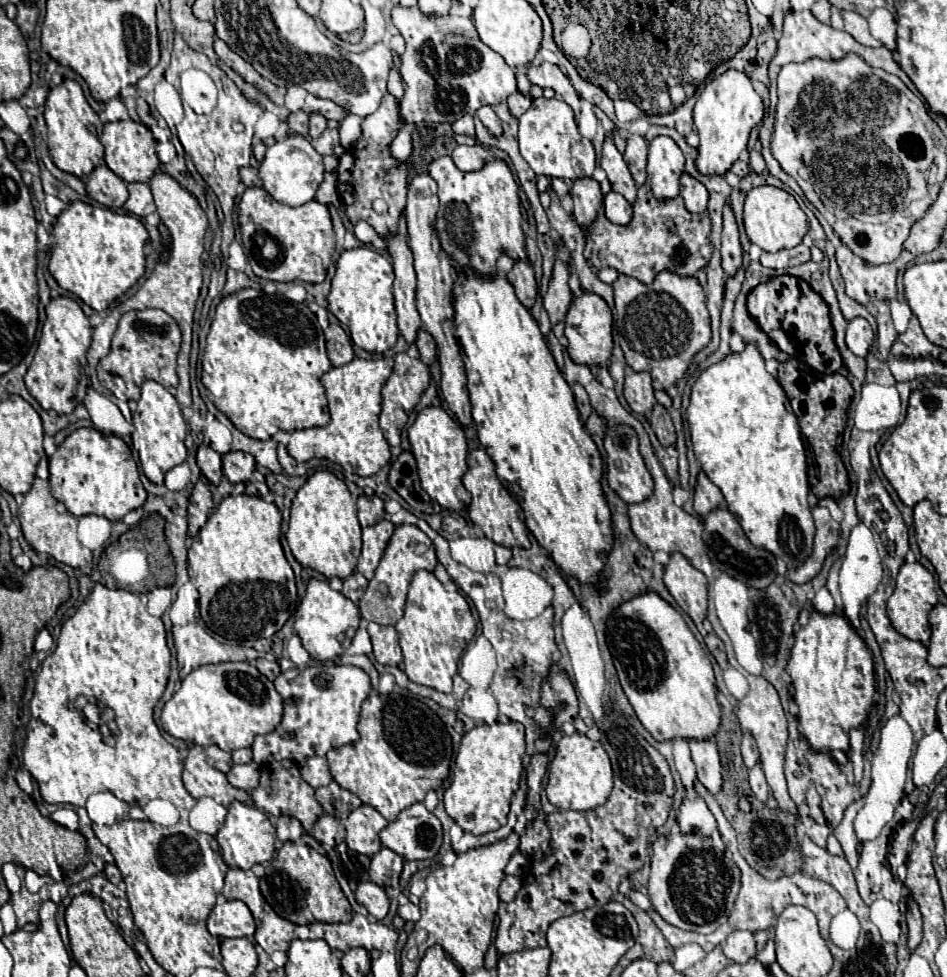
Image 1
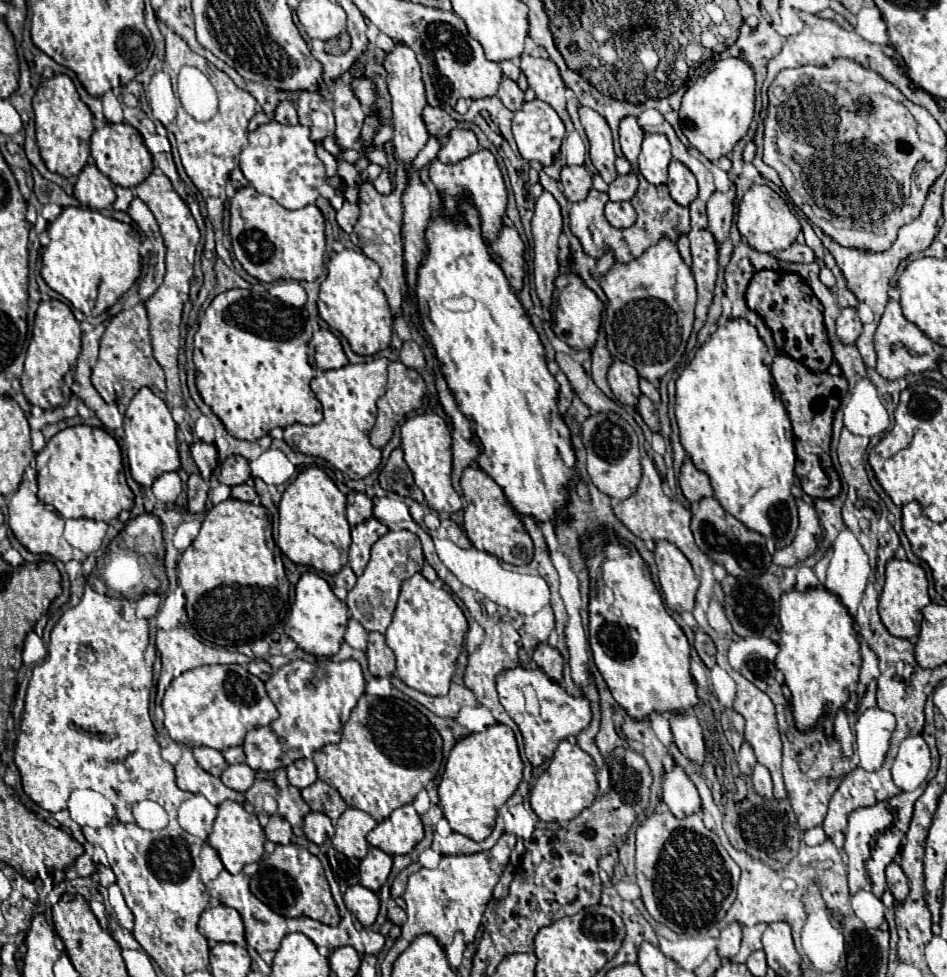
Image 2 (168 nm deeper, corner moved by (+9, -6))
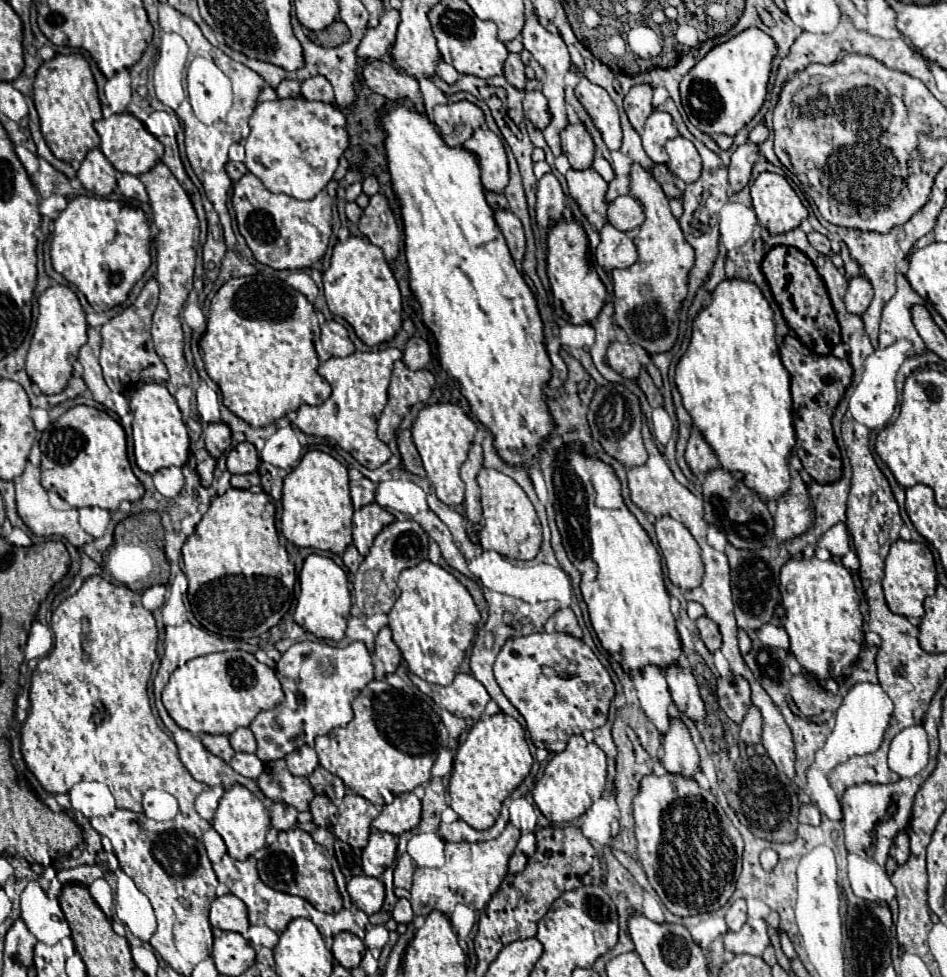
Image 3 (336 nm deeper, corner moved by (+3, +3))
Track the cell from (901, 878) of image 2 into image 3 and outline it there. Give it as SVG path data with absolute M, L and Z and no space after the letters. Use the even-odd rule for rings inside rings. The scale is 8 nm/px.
M900 830L900 832L896 834L894 844L892 844L892 848L890 848L890 854L894 856L894 860L896 860L898 864L906 862L906 858L910 856L910 842L908 842L906 830Z

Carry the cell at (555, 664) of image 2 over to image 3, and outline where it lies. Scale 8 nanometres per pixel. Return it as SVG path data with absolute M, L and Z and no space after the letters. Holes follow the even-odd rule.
M562 608L562 610L554 612L544 628L546 628L546 632L568 632L568 634L574 634L576 638L582 638L582 630L578 626L578 620L576 620L572 608Z

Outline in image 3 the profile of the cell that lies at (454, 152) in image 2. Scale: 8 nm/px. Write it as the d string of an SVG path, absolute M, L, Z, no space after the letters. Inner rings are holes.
M460 100L434 106L432 120L448 146L462 146L470 134L484 124L484 112L476 104Z

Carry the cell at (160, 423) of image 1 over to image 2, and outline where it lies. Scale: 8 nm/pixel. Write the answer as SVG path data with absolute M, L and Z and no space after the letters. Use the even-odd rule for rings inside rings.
M142 387L130 401L126 413L124 413L124 443L130 463L130 473L136 483L150 487L156 477L160 477L166 471L178 471L180 459L178 459L178 441L176 441L176 423L170 415L170 409L166 403L154 395L148 387Z

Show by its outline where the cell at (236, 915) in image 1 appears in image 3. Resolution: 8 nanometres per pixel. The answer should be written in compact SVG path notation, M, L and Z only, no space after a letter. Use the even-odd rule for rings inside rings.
M232 894L216 898L210 908L210 924L220 930L246 934L250 922L244 902L240 898L234 898Z

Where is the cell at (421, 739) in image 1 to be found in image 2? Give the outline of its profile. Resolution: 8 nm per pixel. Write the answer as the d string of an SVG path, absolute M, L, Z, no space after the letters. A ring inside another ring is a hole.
M362 695L358 699L358 705L352 709L352 715L342 729L342 741L338 745L326 745L314 753L318 779L334 787L350 807L368 813L378 823L386 821L394 809L412 803L418 791L422 791L436 777L440 763L442 739L426 715L402 699L382 699L372 695Z

